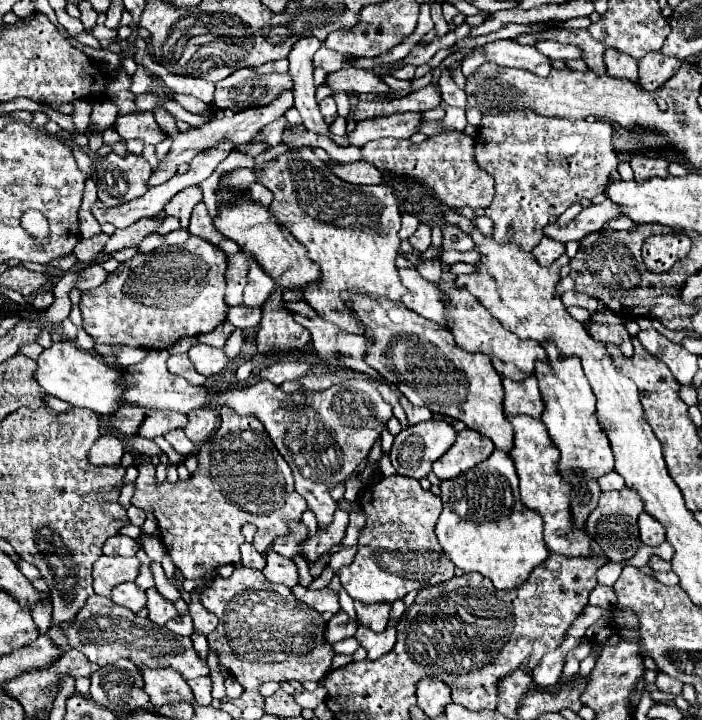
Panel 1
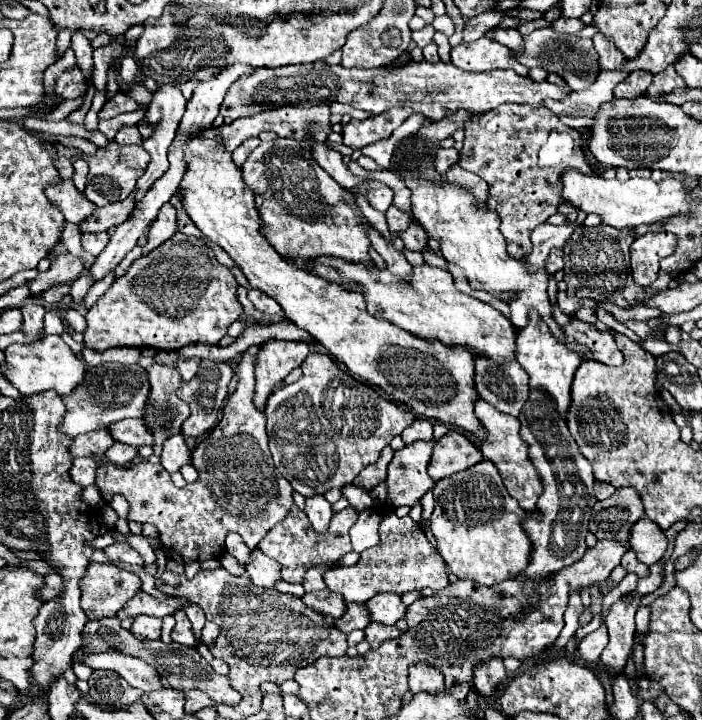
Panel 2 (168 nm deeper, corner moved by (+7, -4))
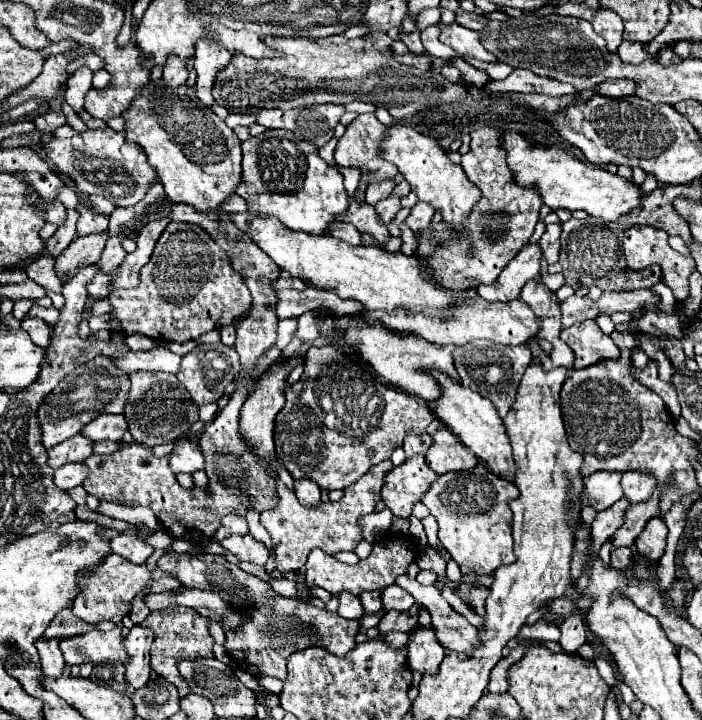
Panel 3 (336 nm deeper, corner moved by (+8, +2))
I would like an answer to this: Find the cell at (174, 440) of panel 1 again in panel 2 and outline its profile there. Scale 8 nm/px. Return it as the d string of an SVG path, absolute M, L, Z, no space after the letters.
M173 434L165 440L163 444L163 454L161 454L161 466L170 474L177 472L183 464L189 462L189 450L181 434Z

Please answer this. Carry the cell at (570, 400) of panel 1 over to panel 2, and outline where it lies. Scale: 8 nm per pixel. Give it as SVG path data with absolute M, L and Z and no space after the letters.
M533 310L529 312L529 324L523 330L519 330L519 336L517 336L517 362L529 374L531 388L549 392L549 396L553 396L553 402L557 404L557 412L561 412L561 418L565 418L565 412L569 410L569 404L571 404L573 376L581 364L581 358L575 352L561 346L549 332L547 324L543 324L543 320Z

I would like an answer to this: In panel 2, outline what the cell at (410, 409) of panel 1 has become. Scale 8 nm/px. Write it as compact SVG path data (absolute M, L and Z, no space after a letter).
M415 418L405 432L401 432L401 438L405 444L411 444L415 440L433 440L433 424L425 418Z

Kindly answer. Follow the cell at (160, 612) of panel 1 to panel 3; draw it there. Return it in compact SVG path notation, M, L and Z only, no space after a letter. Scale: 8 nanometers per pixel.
M134 626L130 630L130 634L124 640L124 646L128 650L128 662L126 672L124 672L124 680L128 684L128 690L124 692L128 698L132 698L132 694L144 686L150 680L150 646L152 646L152 630L146 630L144 626Z

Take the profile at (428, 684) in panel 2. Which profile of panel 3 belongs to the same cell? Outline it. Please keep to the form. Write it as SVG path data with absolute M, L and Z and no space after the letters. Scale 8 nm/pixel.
M416 628L408 636L408 666L422 674L436 674L444 658L444 648L432 628Z

